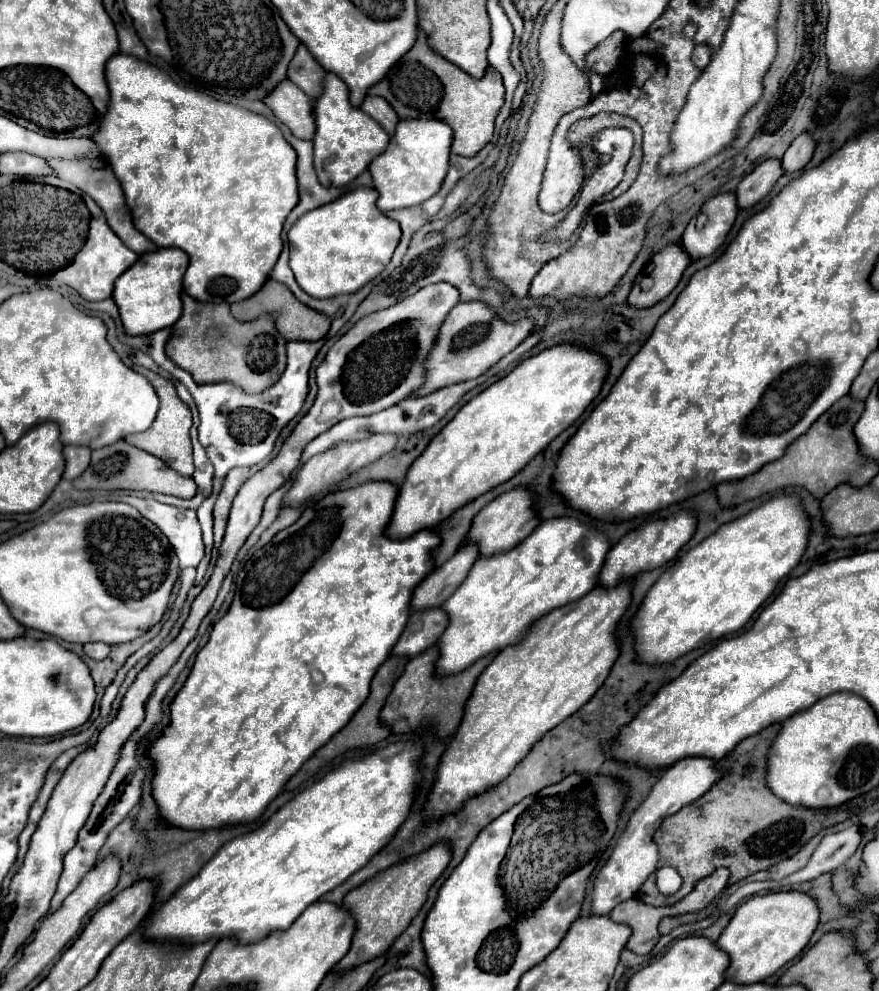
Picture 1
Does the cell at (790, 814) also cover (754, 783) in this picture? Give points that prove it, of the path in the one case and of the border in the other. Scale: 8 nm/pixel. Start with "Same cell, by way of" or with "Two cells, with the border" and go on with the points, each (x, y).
Same cell, by way of (771, 801)

